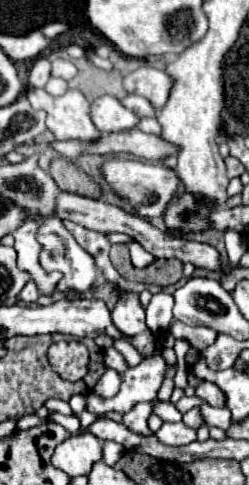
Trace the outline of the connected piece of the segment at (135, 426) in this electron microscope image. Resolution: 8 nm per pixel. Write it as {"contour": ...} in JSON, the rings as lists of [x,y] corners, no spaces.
{"contour":[[[152,400],[152,402],[142,402],[142,404],[136,404],[130,412],[124,414],[124,426],[140,436],[148,436],[153,432],[148,427],[148,418],[152,414],[152,408],[156,406],[158,400]]]}

